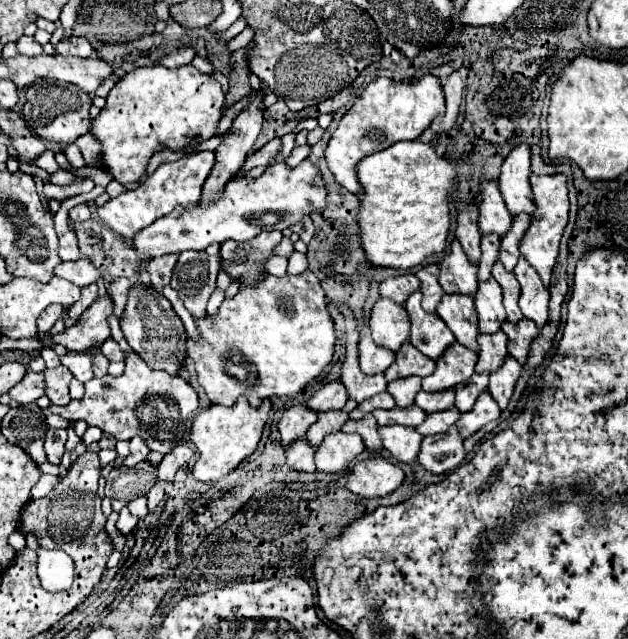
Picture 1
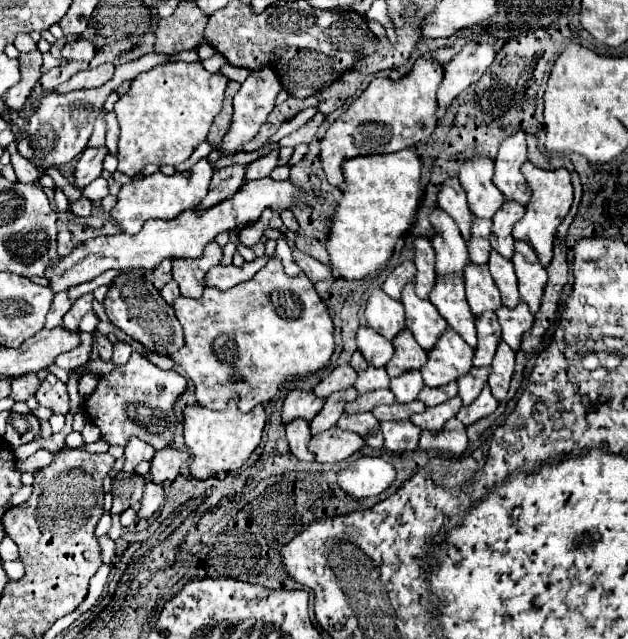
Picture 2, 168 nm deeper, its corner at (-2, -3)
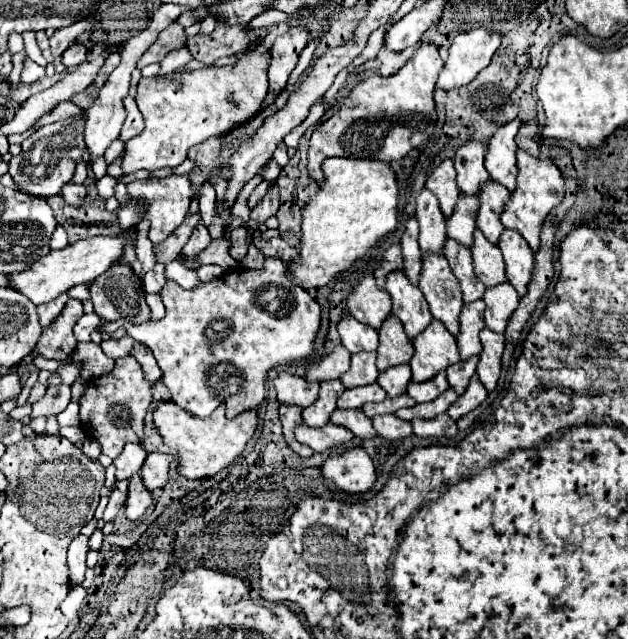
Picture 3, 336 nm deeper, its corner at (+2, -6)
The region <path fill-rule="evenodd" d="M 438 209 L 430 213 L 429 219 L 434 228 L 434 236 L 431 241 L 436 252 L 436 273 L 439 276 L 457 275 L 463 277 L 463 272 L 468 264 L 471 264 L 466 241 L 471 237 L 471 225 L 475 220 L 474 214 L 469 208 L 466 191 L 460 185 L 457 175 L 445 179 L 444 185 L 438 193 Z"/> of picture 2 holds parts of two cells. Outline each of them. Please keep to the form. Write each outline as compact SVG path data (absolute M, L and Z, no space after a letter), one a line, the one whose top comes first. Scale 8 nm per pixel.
M457 175L445 179L444 185L441 186L438 193L437 207L445 211L451 220L454 220L464 240L470 240L471 225L475 220L475 216L469 208L466 191L460 185Z
M439 208L430 213L429 219L434 228L431 243L436 252L437 275L463 277L463 272L471 261L466 241L460 234L458 225Z

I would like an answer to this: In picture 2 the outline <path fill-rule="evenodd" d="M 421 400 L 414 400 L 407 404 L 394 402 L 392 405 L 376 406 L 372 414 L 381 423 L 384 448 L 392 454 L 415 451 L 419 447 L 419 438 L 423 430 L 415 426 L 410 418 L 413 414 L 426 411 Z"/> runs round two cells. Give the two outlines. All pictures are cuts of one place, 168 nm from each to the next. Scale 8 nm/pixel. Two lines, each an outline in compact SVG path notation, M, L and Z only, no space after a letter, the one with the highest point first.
M414 400L407 404L399 404L395 401L392 405L376 406L372 409L372 414L380 423L383 421L408 420L413 414L426 411L426 407L421 400Z
M410 419L381 423L384 448L391 454L407 453L418 449L422 431Z

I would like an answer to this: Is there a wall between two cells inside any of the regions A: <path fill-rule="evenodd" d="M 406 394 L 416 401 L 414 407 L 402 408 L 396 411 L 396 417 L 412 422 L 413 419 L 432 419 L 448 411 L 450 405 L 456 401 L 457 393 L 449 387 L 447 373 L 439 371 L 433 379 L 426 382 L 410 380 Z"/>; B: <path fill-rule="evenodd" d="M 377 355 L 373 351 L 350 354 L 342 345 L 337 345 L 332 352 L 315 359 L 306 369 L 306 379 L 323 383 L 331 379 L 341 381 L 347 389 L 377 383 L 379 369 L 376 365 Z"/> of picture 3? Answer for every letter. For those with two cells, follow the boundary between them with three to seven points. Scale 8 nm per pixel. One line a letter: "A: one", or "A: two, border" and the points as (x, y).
A: two, border (448, 385), (436, 398), (417, 404)
B: two, border (351, 354), (349, 368), (339, 380)

